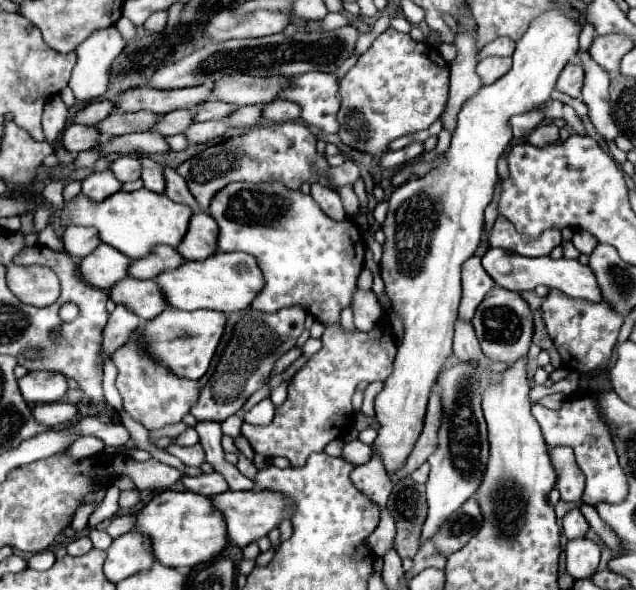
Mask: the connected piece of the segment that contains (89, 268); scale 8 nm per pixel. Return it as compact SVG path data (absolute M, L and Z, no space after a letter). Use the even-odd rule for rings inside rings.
M101 243L99 249L95 249L95 253L81 259L79 273L83 273L83 277L87 277L91 285L109 291L123 277L127 277L131 261L131 257L119 253L117 249L111 249L111 245Z

